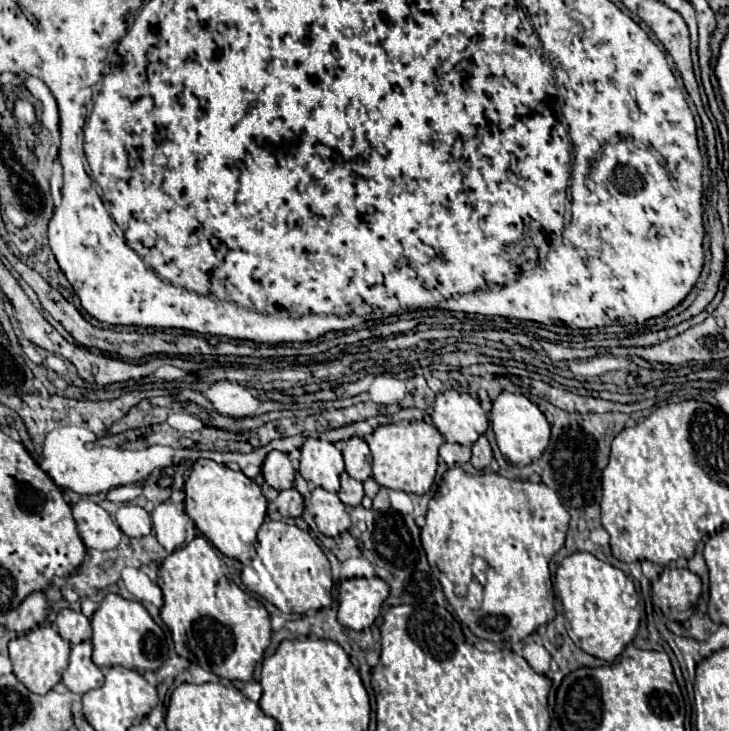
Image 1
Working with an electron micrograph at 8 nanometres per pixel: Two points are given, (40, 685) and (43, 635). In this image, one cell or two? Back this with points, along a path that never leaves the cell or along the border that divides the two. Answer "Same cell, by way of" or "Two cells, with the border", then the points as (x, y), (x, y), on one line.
Same cell, by way of (41, 659)

